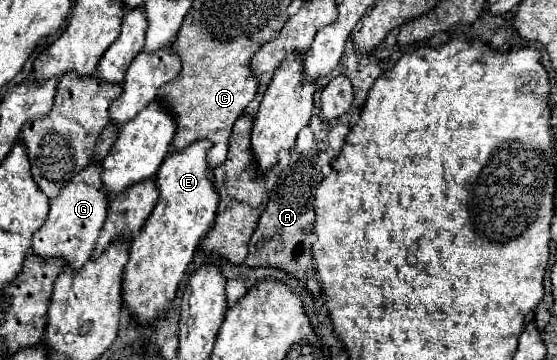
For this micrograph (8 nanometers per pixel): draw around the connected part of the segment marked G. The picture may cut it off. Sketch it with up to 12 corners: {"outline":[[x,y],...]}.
{"outline":[[102,163],[50,201],[32,237],[42,259],[84,265],[106,219]]}

